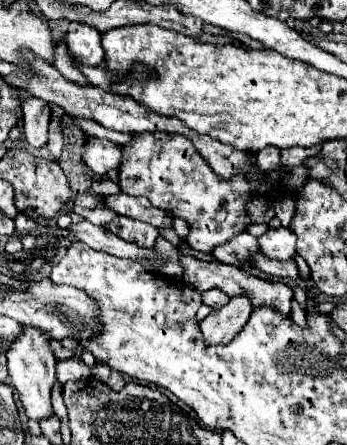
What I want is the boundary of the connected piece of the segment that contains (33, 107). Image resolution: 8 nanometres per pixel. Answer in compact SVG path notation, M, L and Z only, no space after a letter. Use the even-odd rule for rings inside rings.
M27 96L21 102L21 108L23 108L23 134L29 146L33 146L35 150L47 146L47 140L49 140L47 126L51 118L49 104L35 96Z

